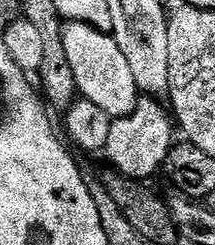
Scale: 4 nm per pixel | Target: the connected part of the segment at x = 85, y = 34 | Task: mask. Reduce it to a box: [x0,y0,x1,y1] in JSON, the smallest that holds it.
[61,21,139,117]

